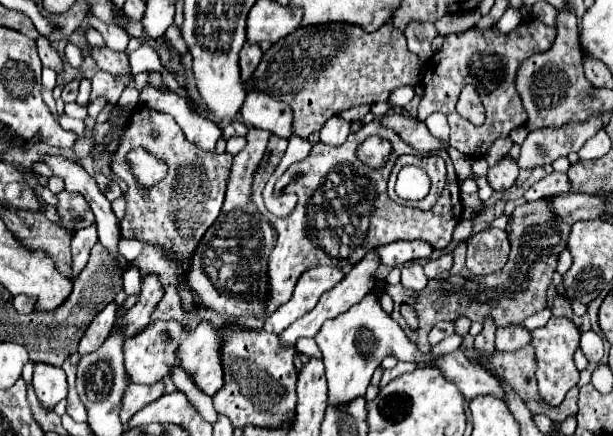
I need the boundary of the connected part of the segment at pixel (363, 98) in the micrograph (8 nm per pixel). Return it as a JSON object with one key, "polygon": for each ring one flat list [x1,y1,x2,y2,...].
{"polygon":[[329,23,325,27,309,27,309,31,295,29,281,41,273,43,271,49,263,53,259,67,251,77,253,83,245,83,245,91,265,91,275,99,289,103,293,107,293,133,299,137,309,137,339,111,355,105,387,101,391,89,401,85,417,85,421,81,421,71,423,63,407,49,405,35,401,35,401,31,393,31,389,23,381,25,373,33,365,33,361,27,345,27,345,23]]}

